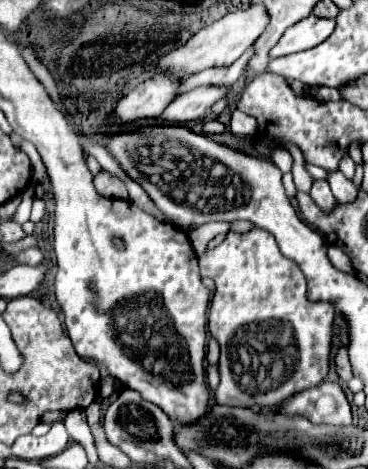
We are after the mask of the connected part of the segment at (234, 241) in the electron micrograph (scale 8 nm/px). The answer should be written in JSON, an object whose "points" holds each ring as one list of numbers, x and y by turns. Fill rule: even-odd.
{"points":[[253,227,247,233,229,233,225,237,225,241,215,247,215,249,207,249,201,257,199,257,199,267,201,267,201,277,211,277,215,281,215,295,211,301,211,309,209,309,209,331,211,337,217,339,219,347,221,347,221,357,219,357,219,387,215,389,215,401,221,405,249,405,249,407,273,407,283,403,285,399,289,399,291,395,317,387,323,377,329,371,329,351,331,351,331,333,333,333,333,307,325,305,325,303,309,303,309,299,305,297,305,277,301,273,301,269,297,267,295,261,289,261,287,257,281,255,275,237,259,227]]}

